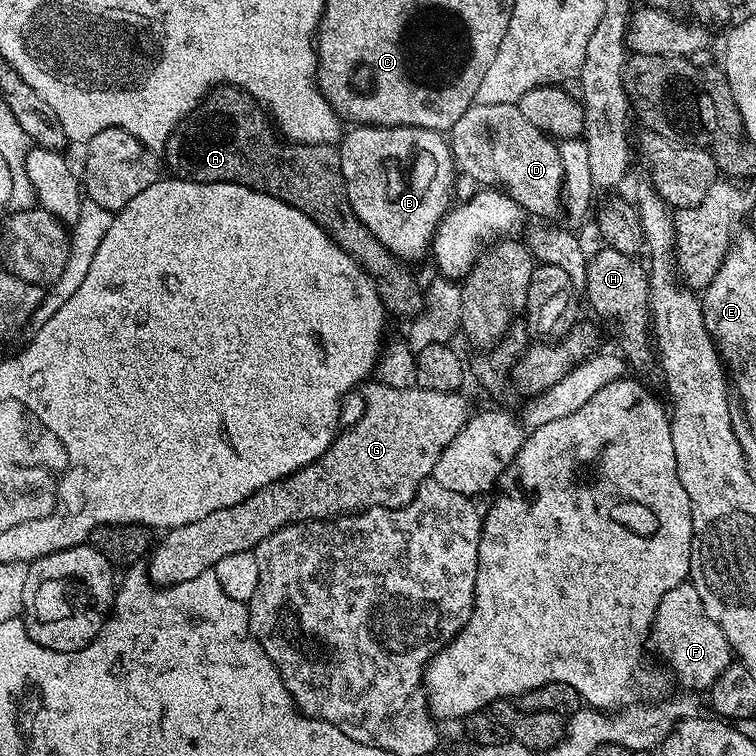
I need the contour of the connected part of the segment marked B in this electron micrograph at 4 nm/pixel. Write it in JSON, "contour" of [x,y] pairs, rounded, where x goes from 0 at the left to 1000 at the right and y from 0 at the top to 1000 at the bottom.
{"contour":[[[466,167],[454,176],[447,194],[452,235],[471,290],[479,292],[484,304],[489,304],[489,310],[495,310],[495,315],[500,315],[500,320],[505,320],[505,325],[511,325],[511,331],[520,333],[530,347],[556,344],[565,333],[567,337],[582,295],[599,269],[598,247],[606,234],[594,187],[583,176],[570,175],[566,169]]]}

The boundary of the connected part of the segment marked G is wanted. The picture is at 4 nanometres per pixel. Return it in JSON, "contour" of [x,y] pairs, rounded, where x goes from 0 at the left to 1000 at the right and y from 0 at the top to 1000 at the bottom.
{"contour":[[[501,505],[483,507],[479,517],[483,526],[479,553],[466,565],[456,565],[419,608],[384,626],[378,634],[331,653],[331,659],[310,669],[283,675],[283,680],[272,680],[272,685],[262,685],[262,690],[221,700],[216,705],[217,716],[208,725],[205,721],[200,731],[200,761],[218,774],[234,772],[250,765],[262,765],[270,757],[280,757],[296,734],[337,728],[341,717],[357,712],[357,706],[373,701],[380,693],[442,688],[481,677],[487,672],[530,672],[544,664],[562,635],[573,628],[582,602],[619,562],[619,529],[608,519],[581,519],[554,511],[522,513]]]}

